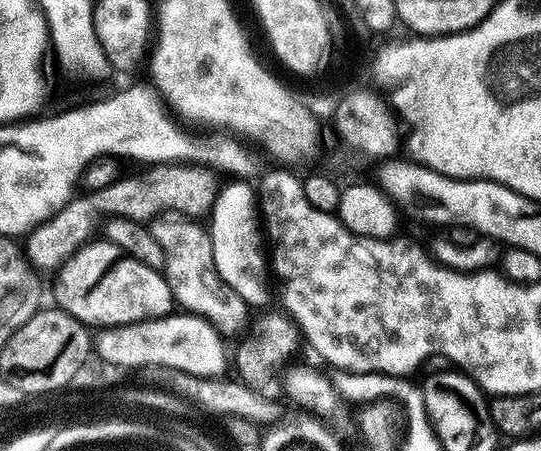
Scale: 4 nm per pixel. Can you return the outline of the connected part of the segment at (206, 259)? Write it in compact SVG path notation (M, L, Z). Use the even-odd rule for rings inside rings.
M160 214L148 221L147 227L155 242L163 246L165 281L171 286L174 301L180 307L182 304L186 313L203 317L222 334L235 331L237 324L246 323L251 314L250 305L245 304L243 298L239 298L239 294L235 294L235 290L223 282L223 278L219 278L211 238L204 223L182 214Z

